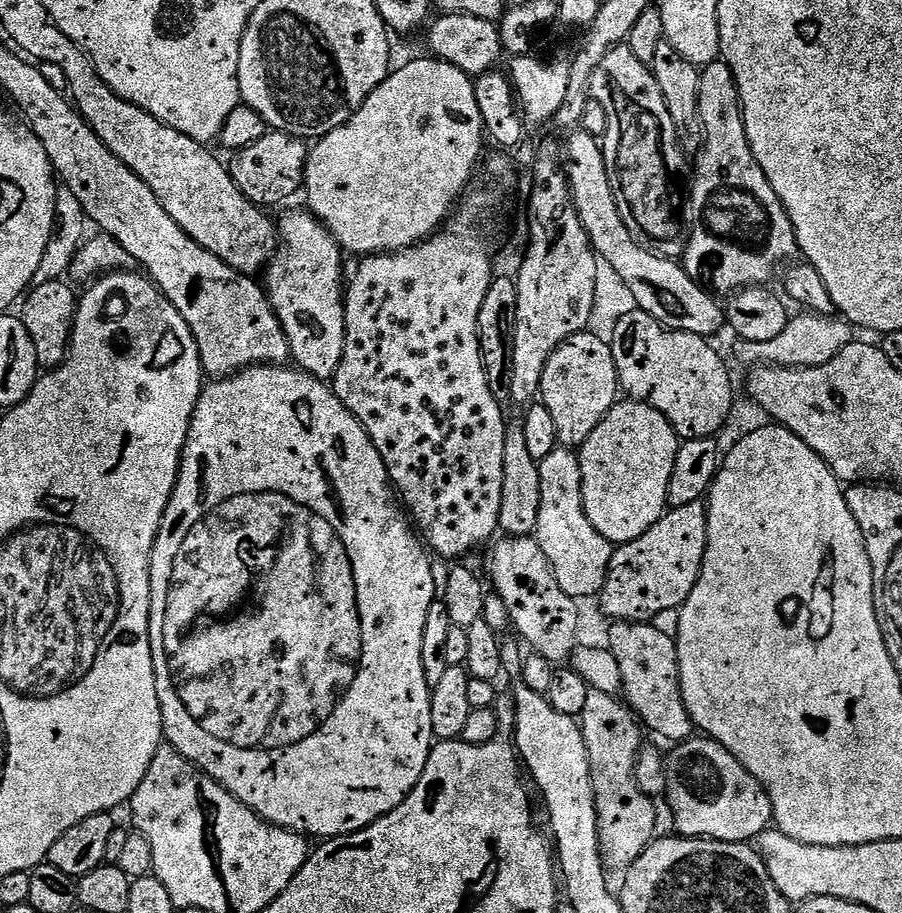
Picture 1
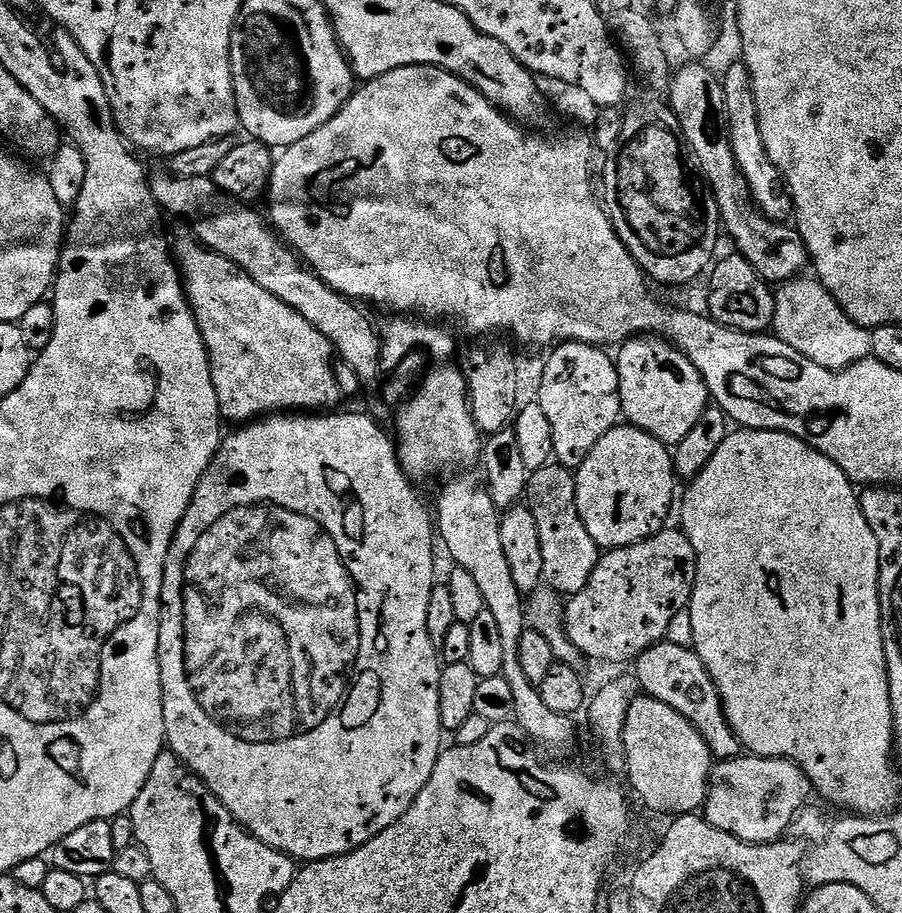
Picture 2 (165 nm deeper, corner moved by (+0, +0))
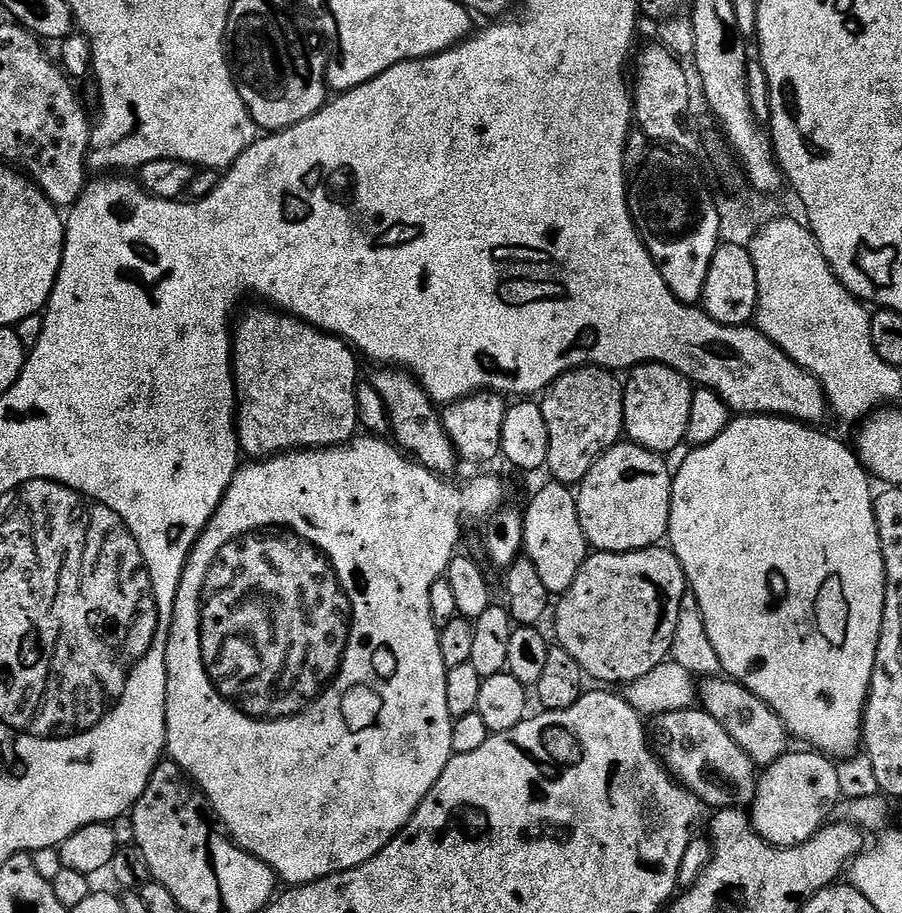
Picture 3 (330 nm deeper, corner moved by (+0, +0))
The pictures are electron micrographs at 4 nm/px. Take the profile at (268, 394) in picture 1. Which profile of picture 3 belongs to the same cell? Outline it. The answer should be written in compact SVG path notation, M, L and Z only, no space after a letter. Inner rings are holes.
M357 434L347 444L336 444L333 448L305 448L282 452L266 460L241 463L218 510L210 517L207 526L192 546L192 553L188 555L188 561L182 570L174 598L174 610L166 642L167 755L204 793L209 809L232 843L237 844L243 852L266 862L266 866L270 866L277 877L283 883L285 880L285 885L288 886L312 884L315 880L333 876L336 872L362 866L367 860L377 856L396 837L397 832L401 832L410 822L426 794L430 794L434 782L442 778L442 770L446 770L454 755L450 742L453 718L450 706L446 706L446 678L449 668L442 662L440 628L434 622L430 610L430 586L434 586L434 582L447 573L448 563L457 555L459 548L456 547L460 544L460 527L464 520L483 521L505 503L504 484L496 476L476 476L473 480L462 481L461 484L451 484L448 481L451 479L431 472L429 468L423 468L415 459L409 458L397 448L395 443L385 440L376 434ZM274 521L290 522L298 531L316 539L316 544L321 544L326 553L330 554L336 568L341 570L341 586L355 599L353 629L350 633L350 647L345 650L343 663L340 665L338 682L332 687L332 692L322 694L320 704L305 708L291 719L267 719L252 724L249 720L238 718L238 714L232 713L219 701L219 697L212 692L212 684L208 684L208 676L204 676L204 671L200 669L200 644L196 644L196 595L200 592L200 579L204 577L204 568L208 568L208 560L214 555L214 546L218 546L218 542L228 540L228 536L236 536L236 532L245 527L257 528L261 522Z

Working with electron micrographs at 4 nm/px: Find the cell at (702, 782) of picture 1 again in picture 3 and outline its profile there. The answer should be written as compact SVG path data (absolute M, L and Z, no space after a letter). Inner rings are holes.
M789 750L785 752L782 758L778 758L773 764L767 765L759 773L756 782L756 789L750 805L752 828L767 844L772 844L775 848L793 848L806 843L815 832L824 827L841 799L837 765L829 757L815 750L803 751Z

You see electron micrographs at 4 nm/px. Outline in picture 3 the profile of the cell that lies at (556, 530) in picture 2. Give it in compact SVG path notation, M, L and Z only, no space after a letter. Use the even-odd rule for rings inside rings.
M547 483L533 494L528 509L525 507L522 512L523 555L534 562L534 570L538 570L542 586L546 586L550 594L562 594L572 585L578 570L584 565L584 559L590 554L590 545L578 518L575 491L567 484Z

